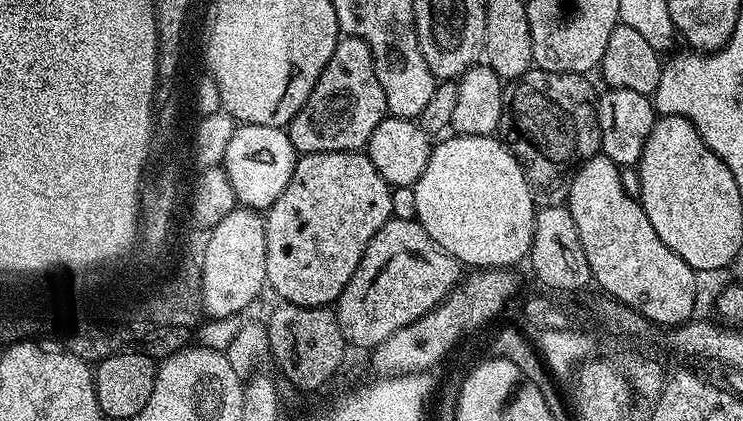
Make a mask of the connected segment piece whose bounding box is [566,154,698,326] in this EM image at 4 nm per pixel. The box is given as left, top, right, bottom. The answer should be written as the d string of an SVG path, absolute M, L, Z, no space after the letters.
M598 154L576 171L568 195L566 206L574 214L595 287L600 287L605 297L638 310L653 326L686 324L695 313L697 273L658 238L639 199L624 193L620 172L621 165Z

